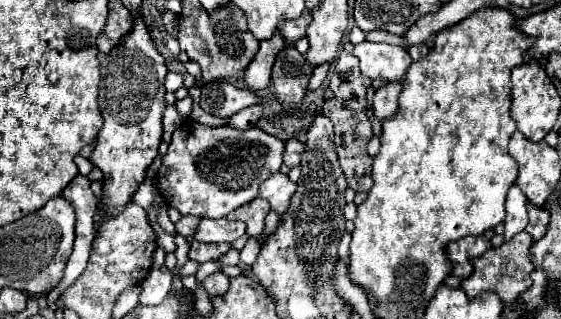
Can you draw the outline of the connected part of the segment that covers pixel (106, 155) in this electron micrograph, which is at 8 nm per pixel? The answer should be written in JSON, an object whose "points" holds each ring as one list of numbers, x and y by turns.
{"points":[[134,16,132,30,106,54,100,70,100,110,104,126,98,132,90,162,104,174,106,196,102,202,106,204,106,210,118,214,144,182,144,172,158,154,162,142,162,114,166,108,164,76,168,68,148,34,146,22,140,16]]}

